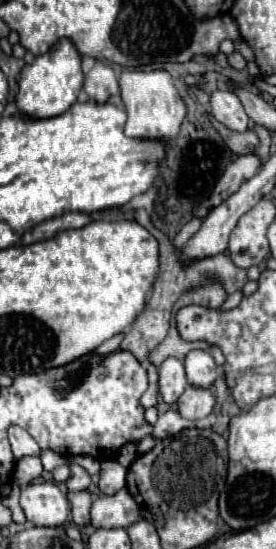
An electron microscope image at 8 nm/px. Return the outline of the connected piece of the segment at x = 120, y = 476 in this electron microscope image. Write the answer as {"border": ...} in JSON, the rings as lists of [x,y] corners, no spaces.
{"border":[[[102,461],[100,463],[100,491],[104,495],[112,495],[126,487],[126,467],[122,467],[118,461]]]}

